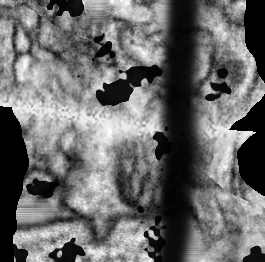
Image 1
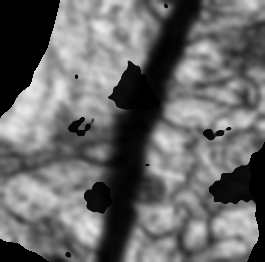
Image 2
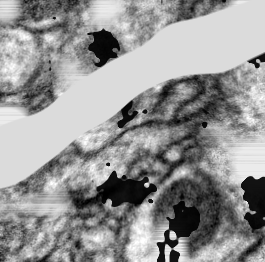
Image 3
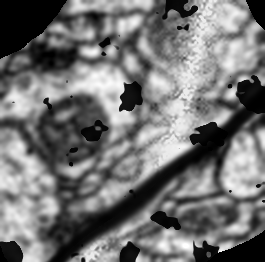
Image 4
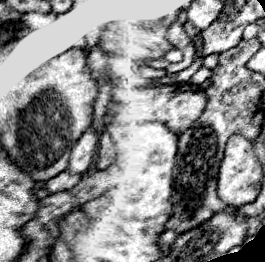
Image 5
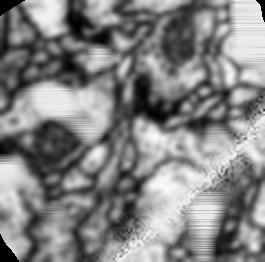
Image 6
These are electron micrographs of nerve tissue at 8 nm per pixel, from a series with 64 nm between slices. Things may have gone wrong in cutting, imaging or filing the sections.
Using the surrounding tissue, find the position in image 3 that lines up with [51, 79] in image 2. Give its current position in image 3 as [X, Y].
[260, 120]

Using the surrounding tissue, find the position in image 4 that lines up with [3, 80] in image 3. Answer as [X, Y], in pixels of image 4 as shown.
[244, 143]

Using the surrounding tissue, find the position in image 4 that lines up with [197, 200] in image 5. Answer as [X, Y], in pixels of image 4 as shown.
[199, 184]

